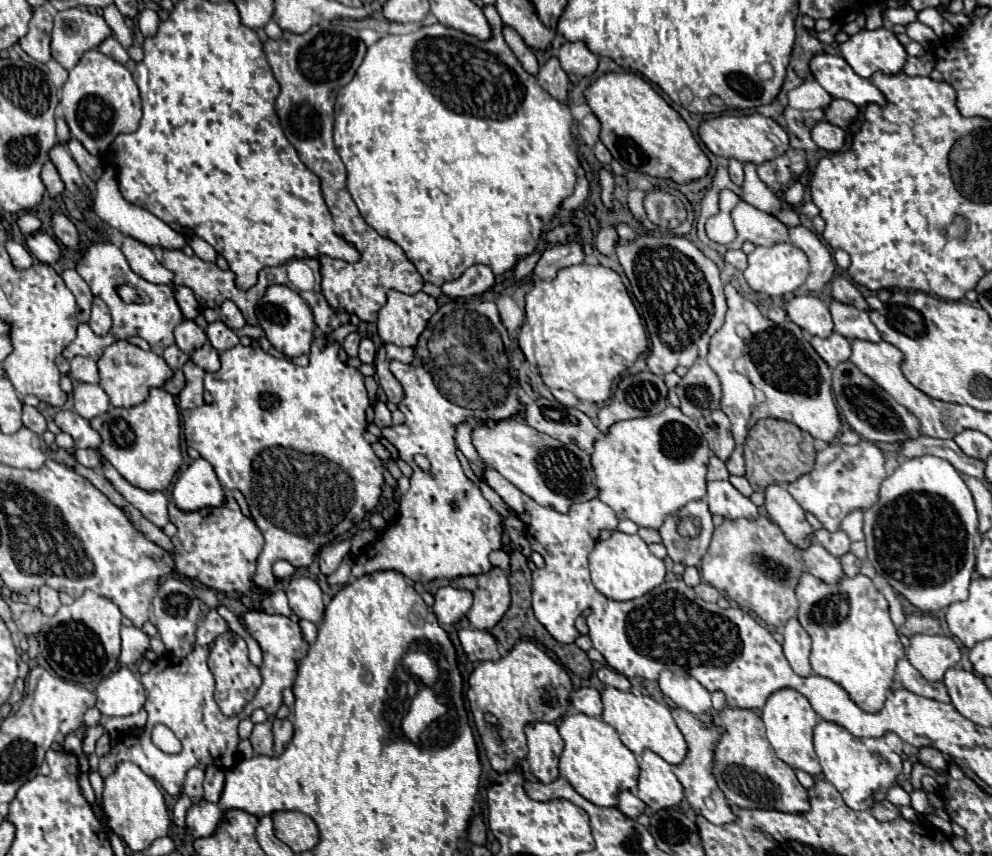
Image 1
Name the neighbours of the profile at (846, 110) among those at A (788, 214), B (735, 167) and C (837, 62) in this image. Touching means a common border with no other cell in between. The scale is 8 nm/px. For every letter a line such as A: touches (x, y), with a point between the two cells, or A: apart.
A: apart
B: apart
C: touches (847, 100)

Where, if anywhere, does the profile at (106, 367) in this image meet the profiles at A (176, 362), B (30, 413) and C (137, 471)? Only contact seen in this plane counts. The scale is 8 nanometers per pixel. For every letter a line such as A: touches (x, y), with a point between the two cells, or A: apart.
A: touches (166, 362)
B: apart
C: touches (138, 404)

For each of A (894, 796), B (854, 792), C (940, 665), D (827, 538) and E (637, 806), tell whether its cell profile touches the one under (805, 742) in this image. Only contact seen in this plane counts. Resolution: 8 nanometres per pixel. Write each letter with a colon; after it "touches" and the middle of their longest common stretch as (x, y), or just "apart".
A: apart
B: touches (814, 748)
C: apart
D: apart
E: apart

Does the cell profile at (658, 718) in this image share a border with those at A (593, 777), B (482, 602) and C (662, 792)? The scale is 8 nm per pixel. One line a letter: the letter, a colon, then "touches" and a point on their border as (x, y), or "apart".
A: touches (618, 735)
B: apart
C: touches (657, 754)

